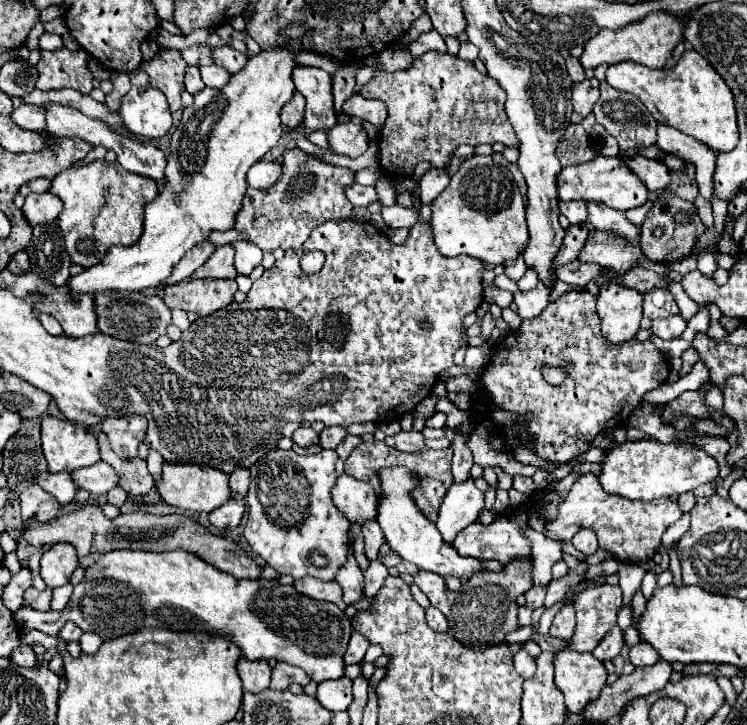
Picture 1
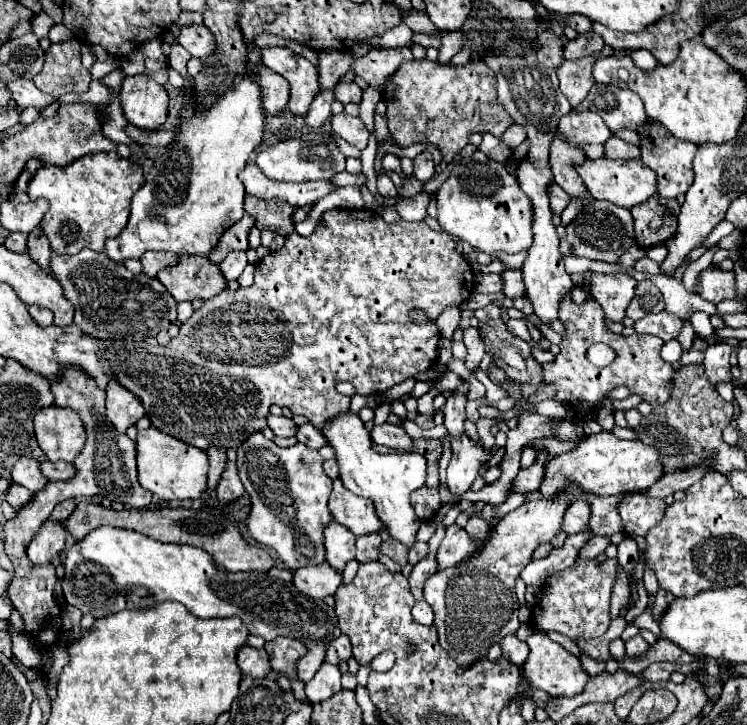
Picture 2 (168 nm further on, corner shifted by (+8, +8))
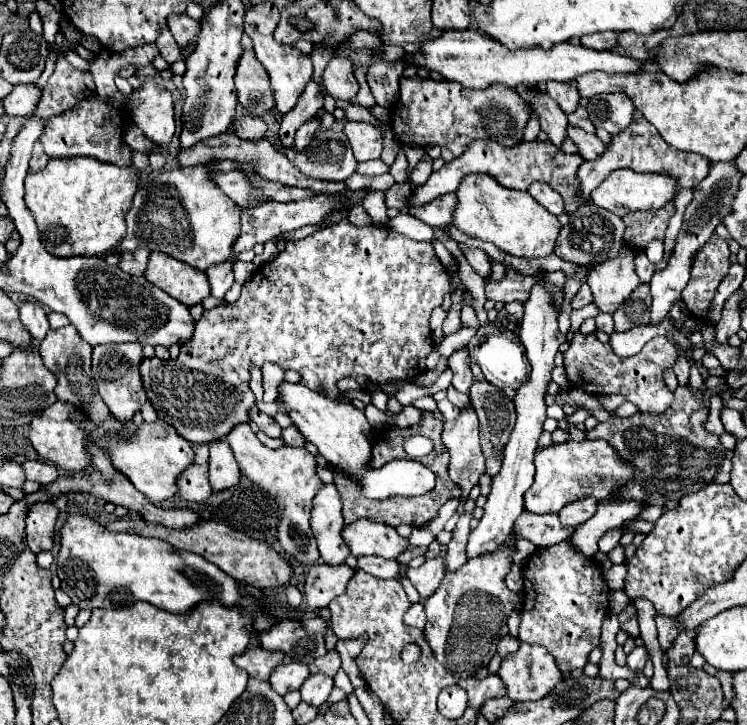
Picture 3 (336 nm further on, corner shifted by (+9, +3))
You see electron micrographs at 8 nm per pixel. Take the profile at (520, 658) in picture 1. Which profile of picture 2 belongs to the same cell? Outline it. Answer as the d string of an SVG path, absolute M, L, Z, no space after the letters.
M510 634L510 636L506 636L500 642L500 646L502 646L502 656L504 658L508 658L516 666L524 666L526 658L528 658L528 646L526 646L526 642L520 642L516 638L516 634Z

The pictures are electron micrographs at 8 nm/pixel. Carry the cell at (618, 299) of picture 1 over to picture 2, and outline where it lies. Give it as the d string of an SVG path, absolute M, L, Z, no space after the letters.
M592 274L590 296L602 306L608 320L622 322L636 292L636 284L638 282L626 274Z

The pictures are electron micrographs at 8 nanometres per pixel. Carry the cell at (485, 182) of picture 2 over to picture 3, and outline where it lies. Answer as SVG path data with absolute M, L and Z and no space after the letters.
M473 173L465 177L459 185L457 193L457 209L453 217L453 225L467 233L469 237L477 237L481 241L489 241L497 245L501 251L507 251L517 257L535 259L547 257L553 253L555 239L559 235L559 221L555 215L547 213L527 191L503 189L497 181L483 173Z

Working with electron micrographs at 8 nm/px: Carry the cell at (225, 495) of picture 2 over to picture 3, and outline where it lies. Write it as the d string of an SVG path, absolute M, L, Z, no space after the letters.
M225 439L209 443L209 483L213 491L229 489L239 483L239 467Z

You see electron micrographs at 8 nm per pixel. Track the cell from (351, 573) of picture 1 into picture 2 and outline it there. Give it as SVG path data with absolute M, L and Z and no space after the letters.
M328 524L324 530L324 544L326 544L326 562L336 570L342 572L344 566L354 560L354 534L344 528L342 524Z

